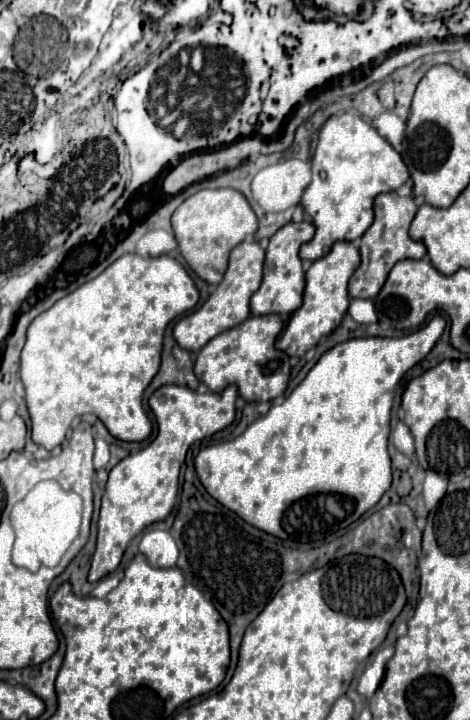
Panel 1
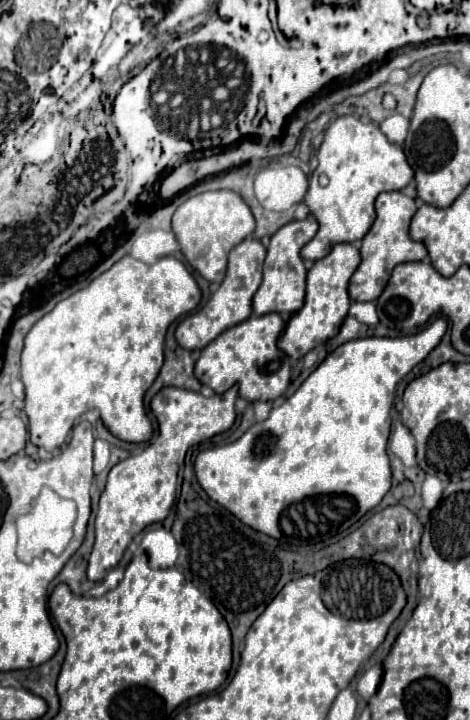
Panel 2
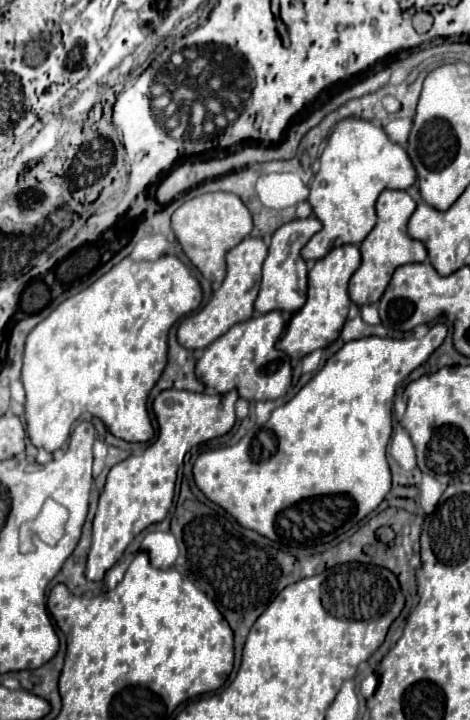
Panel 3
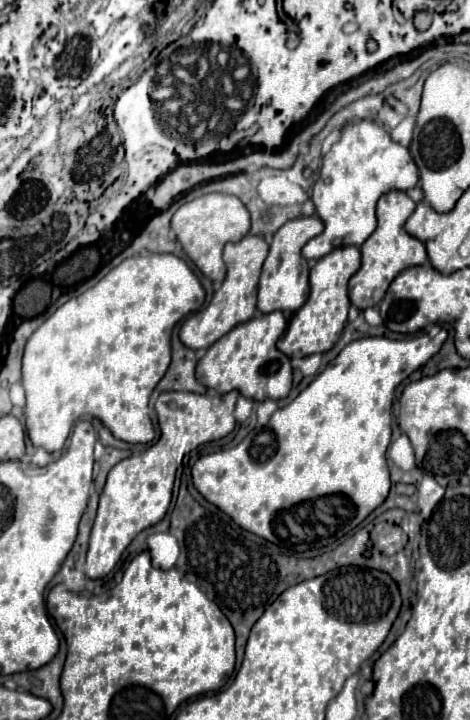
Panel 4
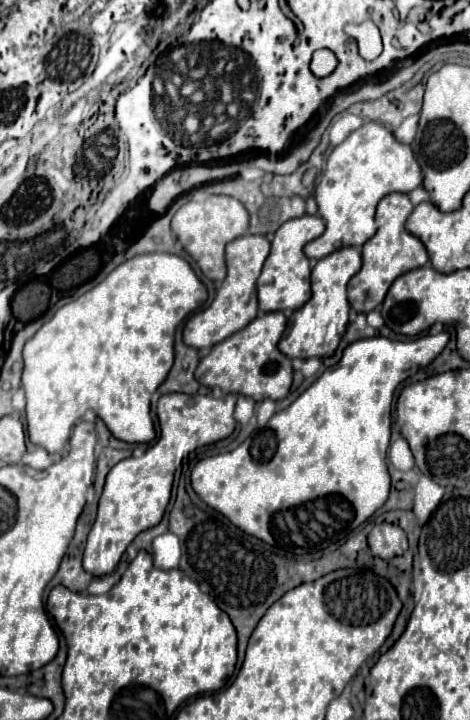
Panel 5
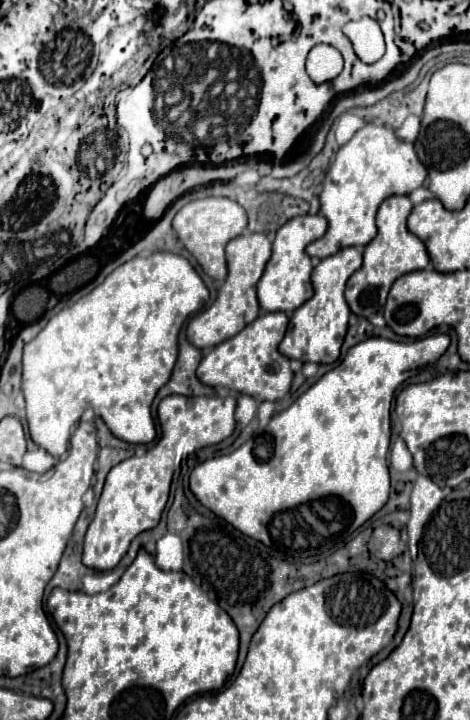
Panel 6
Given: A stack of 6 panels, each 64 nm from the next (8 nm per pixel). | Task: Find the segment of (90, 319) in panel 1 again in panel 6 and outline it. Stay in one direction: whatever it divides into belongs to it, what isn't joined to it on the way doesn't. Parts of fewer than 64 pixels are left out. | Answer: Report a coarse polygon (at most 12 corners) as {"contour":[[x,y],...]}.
{"contour":[[186,258],[124,262],[24,346],[32,442],[86,406],[152,442],[150,406],[208,288]]}

